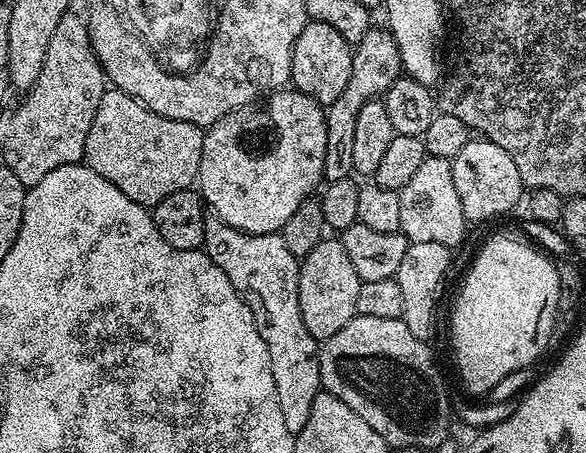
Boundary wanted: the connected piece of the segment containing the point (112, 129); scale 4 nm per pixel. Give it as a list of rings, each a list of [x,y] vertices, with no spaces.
[[[110,87],[99,102],[99,110],[95,110],[91,130],[85,139],[83,160],[95,174],[103,174],[111,186],[119,186],[131,202],[139,202],[151,210],[163,202],[167,194],[197,184],[204,137],[199,126],[163,118],[127,93]]]

